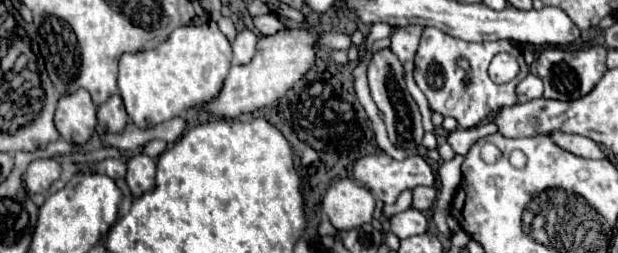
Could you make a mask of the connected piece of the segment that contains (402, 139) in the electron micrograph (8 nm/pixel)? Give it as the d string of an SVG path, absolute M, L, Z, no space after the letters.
M389 47L379 49L379 51L373 53L371 63L367 67L367 79L369 79L371 97L373 97L375 105L379 107L379 111L383 113L391 143L399 149L409 149L411 145L419 147L421 139L423 139L423 133L425 133L423 125L421 125L421 113L419 113L419 107L417 107L415 99L407 91L403 63L399 61L399 57Z

